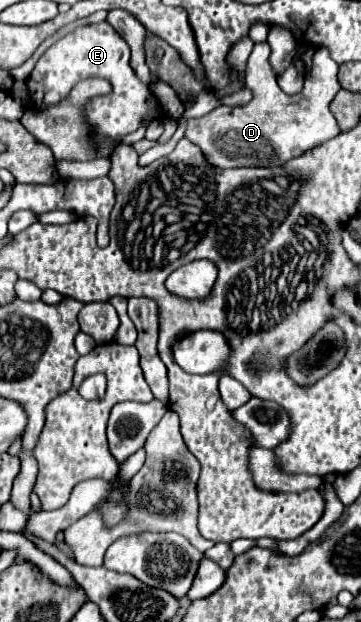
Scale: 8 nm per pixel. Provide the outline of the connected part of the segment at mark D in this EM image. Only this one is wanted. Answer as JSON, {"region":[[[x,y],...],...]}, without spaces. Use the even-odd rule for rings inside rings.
{"region":[[[249,38],[241,40],[229,54],[235,72],[243,76],[245,86],[253,92],[253,100],[245,106],[219,106],[201,118],[189,118],[185,128],[185,138],[197,144],[207,162],[219,168],[239,168],[239,166],[275,166],[285,164],[293,158],[303,156],[311,148],[341,134],[337,122],[329,109],[333,96],[341,90],[337,72],[339,66],[329,58],[326,48],[319,48],[313,56],[313,66],[306,75],[301,94],[287,96],[275,82],[275,74],[267,62],[269,44],[255,44]],[[247,64],[247,70],[245,70]],[[269,104],[269,106],[253,106]],[[315,104],[315,106],[313,106]]]}

